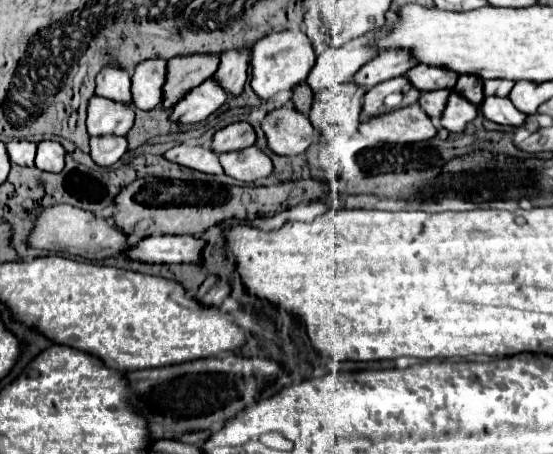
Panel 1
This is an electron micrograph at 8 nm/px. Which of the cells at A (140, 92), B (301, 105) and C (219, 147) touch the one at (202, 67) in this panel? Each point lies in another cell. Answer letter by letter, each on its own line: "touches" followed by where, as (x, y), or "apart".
A: touches (163, 84)
B: apart
C: apart

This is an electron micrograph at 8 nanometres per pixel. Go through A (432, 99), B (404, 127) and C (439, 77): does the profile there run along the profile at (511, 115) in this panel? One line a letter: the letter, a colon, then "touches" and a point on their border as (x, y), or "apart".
A: apart
B: apart
C: apart

